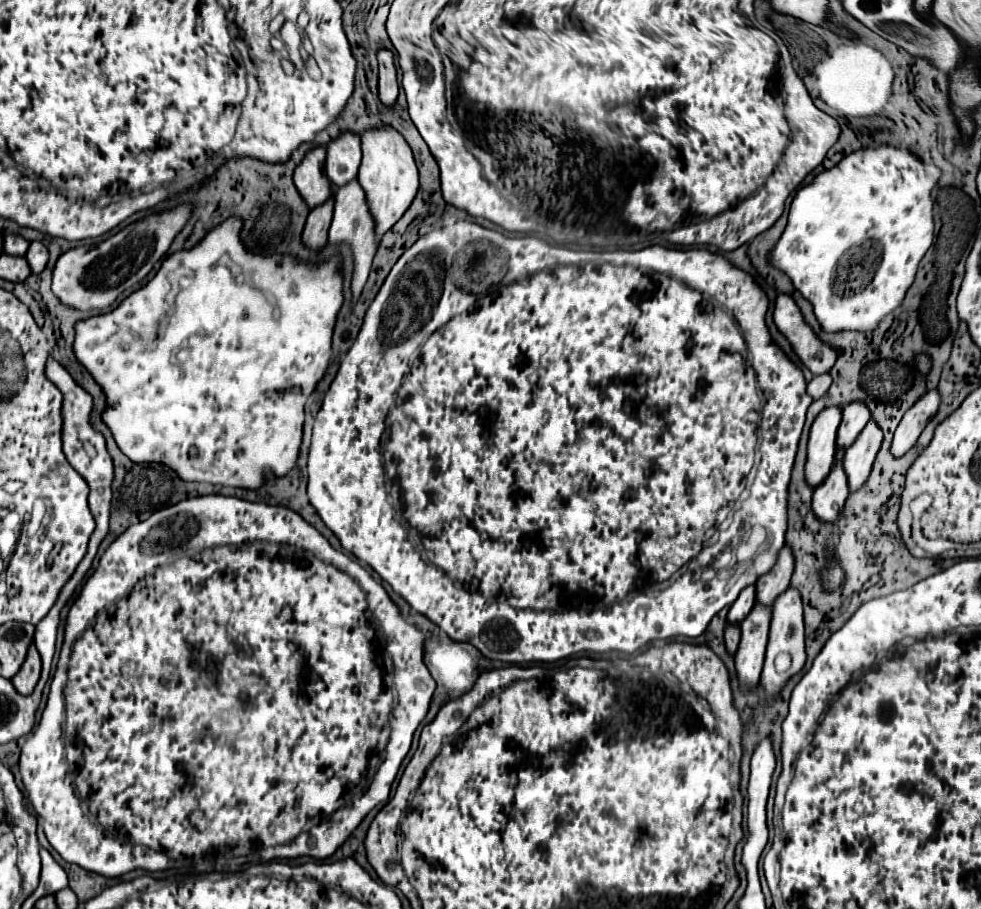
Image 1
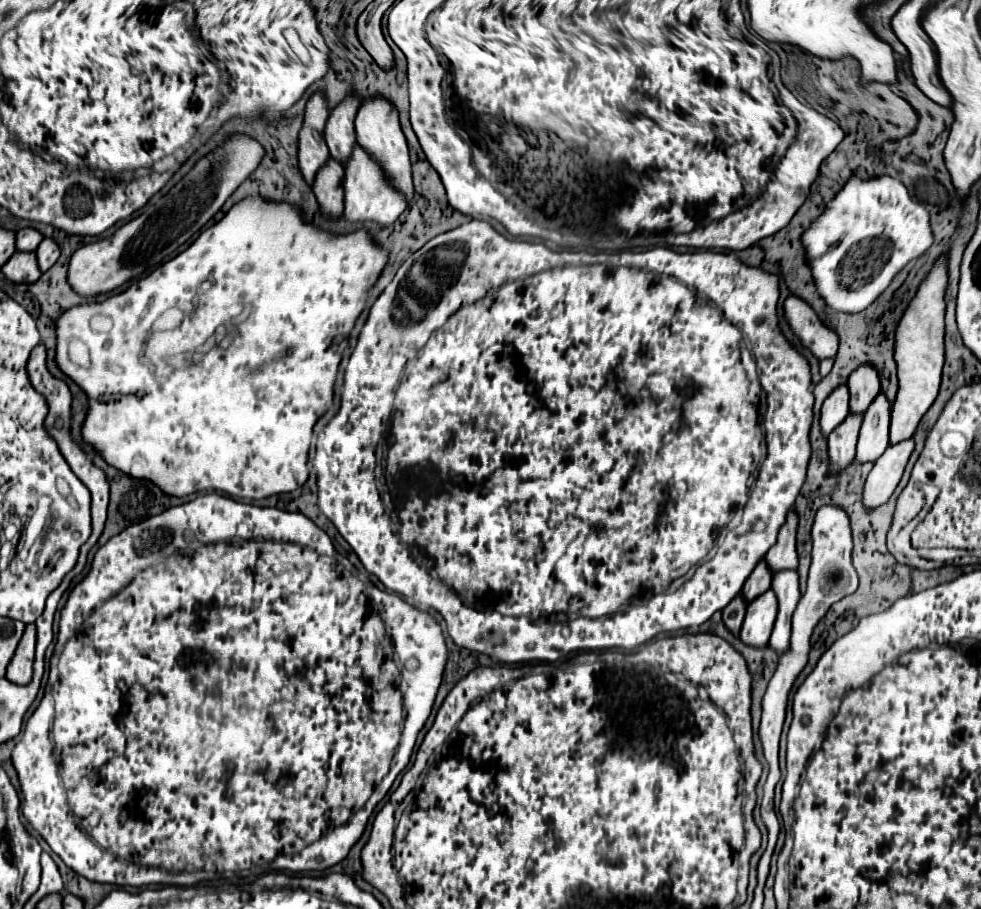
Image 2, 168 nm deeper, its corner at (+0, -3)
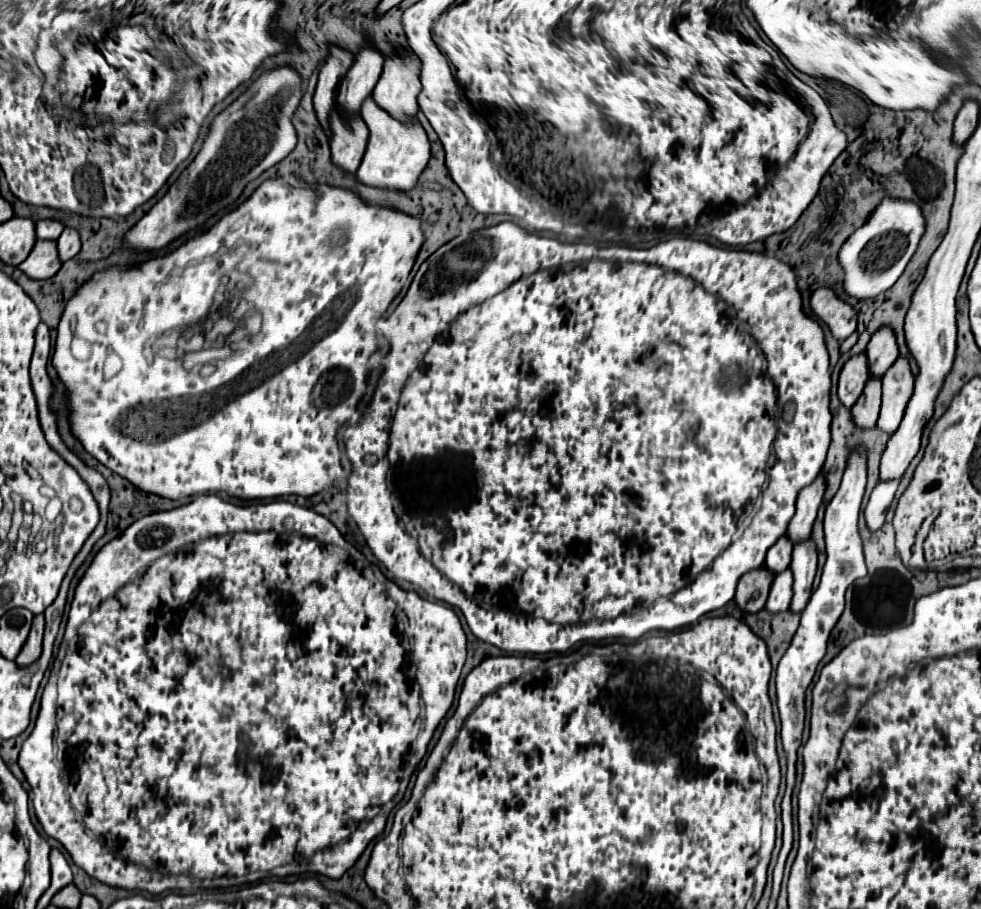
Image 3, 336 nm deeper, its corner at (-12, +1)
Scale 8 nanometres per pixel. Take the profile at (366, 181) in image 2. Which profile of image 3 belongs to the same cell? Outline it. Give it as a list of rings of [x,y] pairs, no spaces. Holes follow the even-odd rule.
[[[372,96],[368,100],[364,100],[364,104],[360,108],[360,116],[370,130],[370,138],[368,138],[368,146],[366,146],[362,164],[356,172],[358,180],[364,186],[382,188],[382,190],[396,190],[396,192],[412,190],[430,158],[430,144],[428,144],[428,136],[426,136],[424,128],[418,122],[402,124],[402,122],[390,118],[386,112],[382,112],[382,108],[378,108],[374,104]]]

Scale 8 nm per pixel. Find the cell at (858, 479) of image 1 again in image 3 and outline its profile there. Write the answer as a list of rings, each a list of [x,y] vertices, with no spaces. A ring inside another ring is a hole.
[[[898,358],[882,378],[882,410],[878,418],[878,430],[892,436],[904,416],[904,408],[912,396],[914,376],[904,358]]]

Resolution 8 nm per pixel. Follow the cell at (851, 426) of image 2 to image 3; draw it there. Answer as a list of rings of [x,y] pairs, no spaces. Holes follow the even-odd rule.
[[[868,380],[866,390],[862,392],[860,400],[852,406],[852,422],[860,430],[870,430],[876,426],[878,412],[880,412],[880,380]]]

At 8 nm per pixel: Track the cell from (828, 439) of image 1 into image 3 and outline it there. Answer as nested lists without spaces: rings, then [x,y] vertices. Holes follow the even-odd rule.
[[[858,354],[844,364],[840,372],[840,382],[838,382],[838,398],[844,404],[844,408],[850,410],[856,404],[868,378],[870,378],[870,372],[866,364],[866,354]]]

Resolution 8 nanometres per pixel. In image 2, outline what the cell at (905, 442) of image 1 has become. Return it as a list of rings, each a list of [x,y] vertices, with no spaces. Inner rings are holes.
[[[906,440],[902,444],[888,446],[888,450],[874,462],[874,468],[866,478],[862,494],[866,510],[874,510],[880,504],[888,502],[888,498],[892,496],[904,474],[912,450],[914,450],[914,440]]]

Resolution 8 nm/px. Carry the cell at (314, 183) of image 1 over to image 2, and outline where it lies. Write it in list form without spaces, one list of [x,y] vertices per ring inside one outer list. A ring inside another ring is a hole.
[[[314,92],[304,108],[304,124],[300,130],[300,170],[306,182],[312,184],[320,166],[330,158],[328,146],[324,142],[324,124],[328,118],[328,102],[322,92]]]

